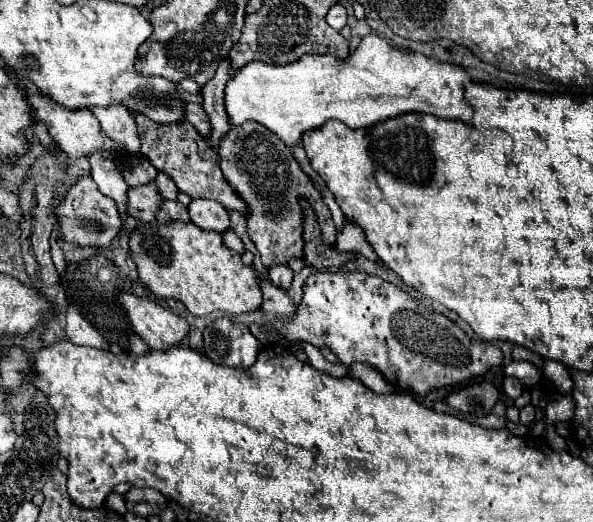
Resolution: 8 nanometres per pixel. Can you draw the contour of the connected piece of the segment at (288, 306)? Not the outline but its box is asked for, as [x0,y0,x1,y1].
[262,277,296,315]

